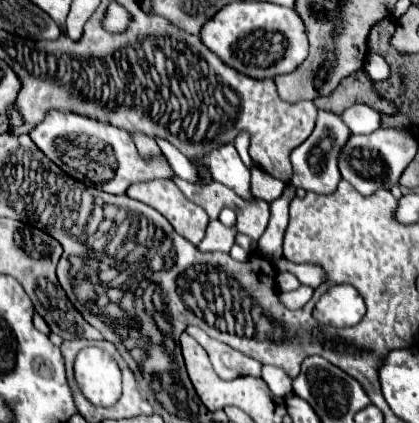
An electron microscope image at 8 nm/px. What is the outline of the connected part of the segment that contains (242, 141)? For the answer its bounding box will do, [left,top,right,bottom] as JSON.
[233,134,253,168]

